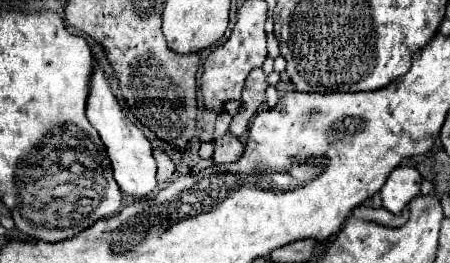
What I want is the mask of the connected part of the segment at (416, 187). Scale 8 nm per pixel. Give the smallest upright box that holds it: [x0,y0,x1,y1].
[381,167,423,215]

